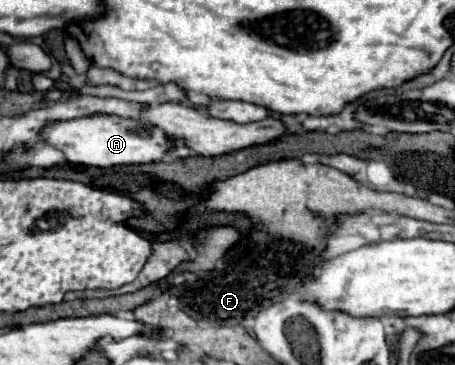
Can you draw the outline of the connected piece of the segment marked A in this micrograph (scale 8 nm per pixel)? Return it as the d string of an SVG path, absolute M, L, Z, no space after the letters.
M89 115L69 121L51 121L43 127L41 139L51 147L59 149L69 163L93 165L93 167L161 161L167 149L177 145L175 141L169 141L169 137L165 137L161 129L147 125L143 121L123 119L117 115Z

